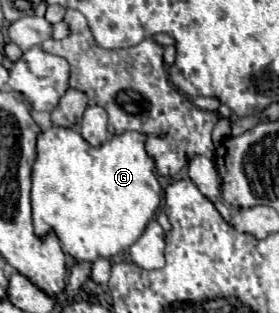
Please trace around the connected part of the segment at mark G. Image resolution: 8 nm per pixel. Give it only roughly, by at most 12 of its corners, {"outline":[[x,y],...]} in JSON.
{"outline":[[41,128],[35,234],[87,264],[161,202],[139,132]]}

